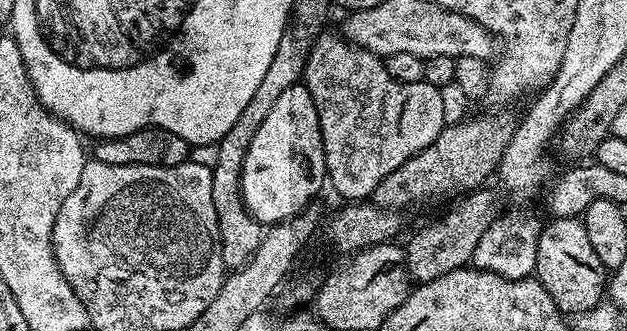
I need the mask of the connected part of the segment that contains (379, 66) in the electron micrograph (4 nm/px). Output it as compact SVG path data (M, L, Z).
M324 34L315 39L313 50L309 50L309 60L303 71L302 83L306 84L313 96L313 106L317 108L317 118L321 126L321 142L325 150L327 167L326 183L347 202L363 202L374 197L377 186L401 162L409 162L413 154L425 150L437 134L444 128L441 114L441 94L432 84L421 82L401 82L389 74L386 63L369 50L346 46L342 35Z

